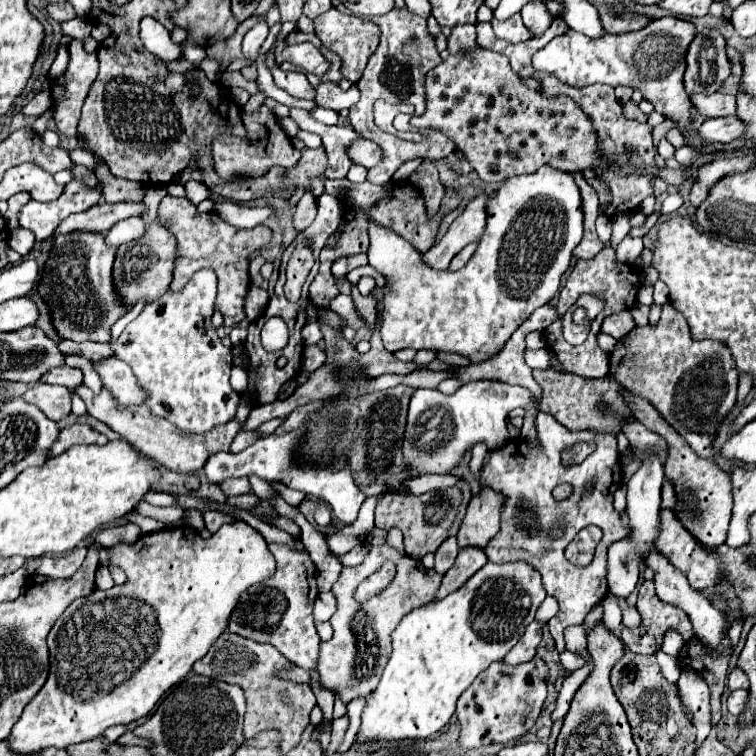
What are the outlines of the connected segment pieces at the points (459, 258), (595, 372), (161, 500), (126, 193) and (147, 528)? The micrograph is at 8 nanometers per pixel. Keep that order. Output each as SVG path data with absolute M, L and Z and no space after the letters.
M472 242L472 244L468 244L466 248L462 248L462 250L452 258L452 262L450 262L450 270L460 270L460 268L472 258L472 254L476 252L476 246L478 246L478 242Z
M554 322L544 330L548 348L560 360L560 366L566 372L578 374L582 378L602 378L608 374L608 354L598 348L596 338L586 338L584 344L572 346L564 340L562 334L554 334Z
M148 492L144 500L154 506L176 506L178 504L178 496L166 494L166 492Z
M104 164L96 170L96 176L104 184L104 200L108 200L108 202L142 202L146 190L148 190L148 188L140 186L140 182L112 176Z
M130 514L128 516L128 520L130 522L134 522L134 524L138 524L140 526L140 530L144 532L144 534L148 534L148 532L154 532L156 528L158 528L158 522L156 520L152 520L152 518L144 518L144 516L140 516L140 514Z

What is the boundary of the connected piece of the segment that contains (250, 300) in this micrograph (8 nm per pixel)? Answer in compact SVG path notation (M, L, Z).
M252 286L248 290L248 296L246 296L246 304L244 304L244 310L246 310L246 318L250 322L254 322L266 308L268 304L268 292L264 288L258 288L258 286Z

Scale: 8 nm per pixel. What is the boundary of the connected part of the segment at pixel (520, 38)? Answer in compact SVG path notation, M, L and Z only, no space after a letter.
M514 14L512 18L508 18L506 22L498 22L498 20L492 20L492 28L494 28L494 34L506 42L512 42L512 44L518 44L518 42L524 42L530 38L530 32L526 30L526 26L522 24L522 18L520 14Z

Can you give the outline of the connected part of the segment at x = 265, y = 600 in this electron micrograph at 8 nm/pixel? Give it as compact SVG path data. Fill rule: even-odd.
M268 544L268 548L276 558L276 574L262 584L250 586L240 596L240 602L230 616L228 630L234 634L240 634L244 638L252 638L256 642L274 644L288 660L292 660L300 668L308 670L312 674L310 686L316 694L318 706L322 708L324 718L332 720L334 694L328 694L328 690L320 690L320 682L316 682L316 658L320 652L320 636L318 636L318 632L314 628L314 620L312 620L312 606L314 606L314 598L316 598L316 588L314 588L316 566L308 554L296 552L288 546Z

